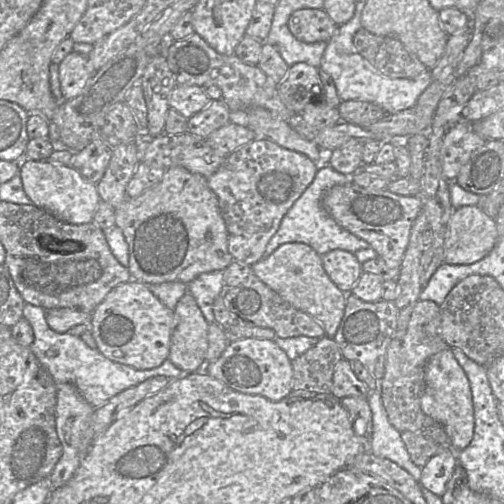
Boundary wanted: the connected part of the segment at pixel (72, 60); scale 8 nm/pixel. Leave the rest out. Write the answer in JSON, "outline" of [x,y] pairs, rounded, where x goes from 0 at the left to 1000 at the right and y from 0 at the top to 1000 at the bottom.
{"outline":[[[141,103],[119,123],[115,149],[123,192],[137,198],[155,190],[183,149],[175,141],[175,111]]]}

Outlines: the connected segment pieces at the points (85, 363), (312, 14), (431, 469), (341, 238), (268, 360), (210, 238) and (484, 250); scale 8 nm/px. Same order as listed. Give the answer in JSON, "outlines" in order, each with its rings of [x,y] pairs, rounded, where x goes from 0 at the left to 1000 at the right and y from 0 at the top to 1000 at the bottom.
{"outlines":[[[[50,603],[46,631],[63,649],[65,681],[58,687],[77,720],[97,738],[111,764],[137,760],[149,766],[167,792],[185,808],[196,810],[238,778],[312,746],[359,748],[365,740],[339,716],[302,732],[266,728],[224,718],[194,692],[181,690],[159,671],[133,661],[107,657],[93,643],[91,615],[77,607]]],[[[593,18],[577,28],[571,56],[581,71],[605,85],[651,83],[667,65],[669,50],[637,18]]],[[[899,893],[867,901],[837,929],[831,960],[837,968],[877,986],[907,923],[907,899]]],[[[637,325],[619,363],[562,431],[554,454],[536,474],[518,514],[538,506],[560,484],[575,480],[609,484],[637,508],[665,494],[702,502],[716,494],[734,492],[730,480],[671,446],[641,411],[639,399],[647,381],[667,367],[685,365],[692,365],[692,347],[679,345],[649,325]]],[[[488,671],[456,679],[431,714],[405,724],[403,736],[462,774],[518,784],[538,796],[556,796],[581,776],[577,712],[538,673]]],[[[349,329],[331,335],[315,365],[286,379],[272,391],[248,393],[230,413],[228,427],[228,448],[242,456],[256,490],[256,520],[252,532],[260,544],[262,556],[276,558],[294,567],[343,558],[375,563],[399,544],[429,536],[444,536],[462,520],[462,512],[452,496],[452,458],[435,413],[431,387],[415,371],[411,351],[399,345],[381,343],[365,331]]],[[[948,409],[899,419],[883,470],[881,520],[937,524],[960,512],[988,476],[982,437]]]]}

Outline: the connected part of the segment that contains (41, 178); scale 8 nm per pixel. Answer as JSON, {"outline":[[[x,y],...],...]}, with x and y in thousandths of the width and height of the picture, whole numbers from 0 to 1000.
{"outline":[[[50,317],[40,325],[38,349],[46,375],[65,407],[93,417],[111,433],[139,444],[183,440],[198,401],[190,367],[173,359],[143,329],[97,319]]]}

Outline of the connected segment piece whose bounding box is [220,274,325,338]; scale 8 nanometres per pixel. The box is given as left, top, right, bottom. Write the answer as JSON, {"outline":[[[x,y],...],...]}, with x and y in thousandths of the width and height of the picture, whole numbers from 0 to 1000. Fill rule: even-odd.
{"outline":[[[502,544],[472,567],[446,569],[437,587],[474,645],[536,651],[560,671],[599,665],[637,671],[645,665],[637,641],[613,623],[583,611]]]}

